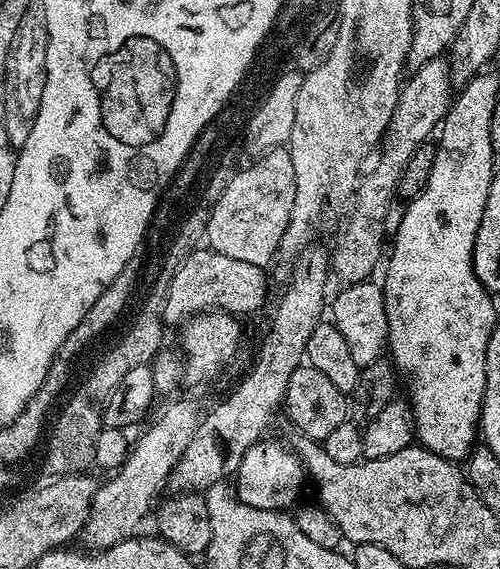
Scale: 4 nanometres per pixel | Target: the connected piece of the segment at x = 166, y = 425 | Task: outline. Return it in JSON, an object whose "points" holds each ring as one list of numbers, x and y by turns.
{"points":[[181,398,178,402,173,402,161,415,157,418,157,423,142,436,141,439,132,443,129,457,119,467,119,469,106,482,102,481,98,485,95,496,91,500,91,508,89,515,85,521,85,527,81,531,80,541,85,541,84,545,90,551,106,550,115,544,119,544,123,540,134,537,138,533,137,530,141,526,141,521,145,517,150,517,151,511,154,509,155,503,158,501,157,493,162,489,166,489,171,472,175,468,175,464,183,456,183,448,187,448,187,444,191,444,191,436,195,436,195,428,199,421,199,410,197,414,197,406,189,398]]}

